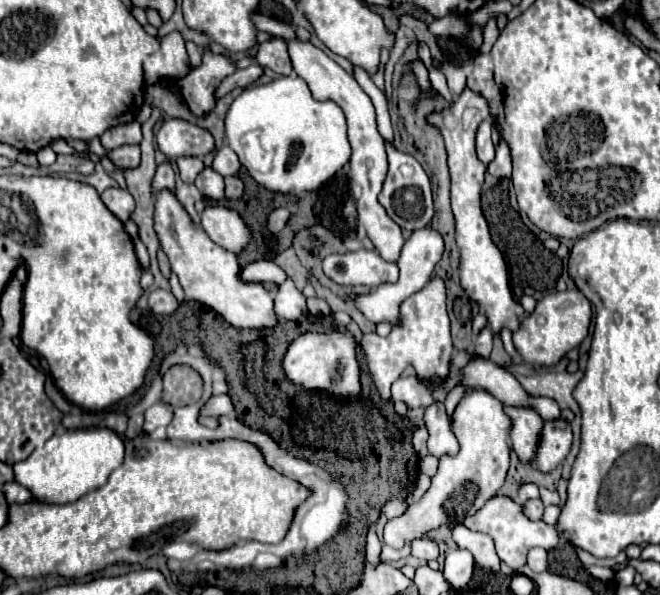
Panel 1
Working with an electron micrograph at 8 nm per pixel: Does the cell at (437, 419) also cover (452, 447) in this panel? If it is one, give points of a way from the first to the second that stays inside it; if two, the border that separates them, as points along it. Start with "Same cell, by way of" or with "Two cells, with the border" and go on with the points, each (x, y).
Same cell, by way of (443, 433)

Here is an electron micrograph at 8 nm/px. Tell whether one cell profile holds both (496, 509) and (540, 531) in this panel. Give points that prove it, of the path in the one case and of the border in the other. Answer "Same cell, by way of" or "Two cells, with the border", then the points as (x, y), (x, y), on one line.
Same cell, by way of (517, 527)

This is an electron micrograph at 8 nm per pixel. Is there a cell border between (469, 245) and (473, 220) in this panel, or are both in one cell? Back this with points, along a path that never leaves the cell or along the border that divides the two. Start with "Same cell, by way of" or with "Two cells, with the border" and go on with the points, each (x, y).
Same cell, by way of (471, 233)

